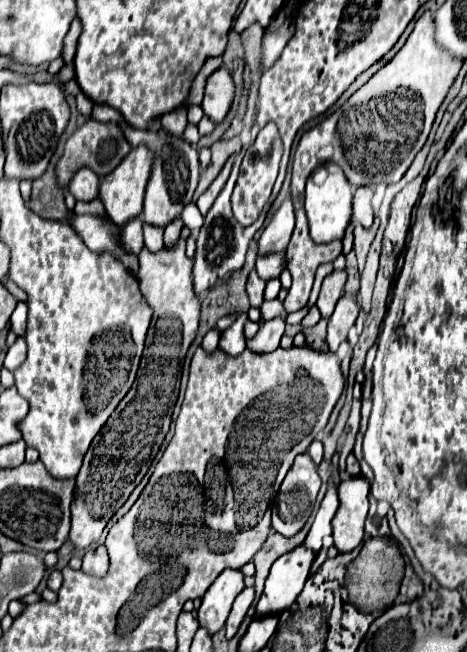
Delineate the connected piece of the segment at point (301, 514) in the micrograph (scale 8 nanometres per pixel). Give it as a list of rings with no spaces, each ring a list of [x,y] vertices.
[[[300,454],[294,460],[294,466],[290,468],[290,472],[286,474],[280,492],[272,504],[272,528],[290,538],[296,532],[302,530],[302,526],[306,524],[306,520],[310,518],[312,510],[314,510],[314,502],[316,502],[316,494],[320,490],[320,476],[316,472],[316,464],[312,462],[312,458],[308,454]]]

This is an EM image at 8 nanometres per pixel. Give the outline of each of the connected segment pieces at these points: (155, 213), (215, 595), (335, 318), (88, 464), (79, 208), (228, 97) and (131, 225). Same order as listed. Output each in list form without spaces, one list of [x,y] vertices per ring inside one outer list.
[[[125,121],[120,122],[123,134],[133,148],[144,144],[154,150],[156,160],[154,160],[154,170],[146,188],[146,198],[144,198],[144,210],[142,210],[142,220],[150,226],[160,226],[164,228],[172,220],[176,220],[184,206],[192,202],[198,176],[200,176],[200,162],[198,162],[198,150],[184,142],[182,138],[168,136],[164,132],[147,132],[147,130],[135,129]]]
[[[224,570],[202,598],[202,606],[198,608],[200,626],[208,628],[212,634],[218,632],[226,624],[234,598],[242,590],[244,574],[240,570]]]
[[[344,294],[338,304],[336,304],[336,310],[334,314],[328,318],[328,346],[330,346],[330,352],[336,352],[340,342],[346,340],[348,336],[348,330],[354,326],[356,318],[358,318],[358,298],[352,296],[352,294]]]
[[[180,238],[174,250],[162,248],[156,254],[144,248],[138,258],[140,288],[154,310],[152,328],[148,330],[144,356],[132,390],[112,412],[100,434],[92,440],[92,446],[84,456],[84,464],[76,476],[76,494],[80,496],[74,496],[72,502],[70,530],[70,540],[76,548],[88,548],[100,540],[108,520],[128,500],[132,490],[148,472],[170,428],[174,402],[180,390],[178,372],[182,360],[198,334],[200,296],[194,292],[192,260],[186,256],[186,240]]]
[[[99,198],[94,199],[92,202],[78,202],[74,208],[74,214],[91,214],[95,216],[106,216],[104,205]]]
[[[224,66],[218,68],[208,78],[202,110],[214,124],[220,124],[226,118],[226,114],[230,112],[230,106],[232,106],[232,100],[234,100],[234,90],[236,90],[234,78]]]
[[[134,218],[128,224],[120,226],[118,240],[122,240],[120,244],[124,248],[128,248],[130,254],[136,254],[138,256],[138,252],[144,248],[144,242],[142,242],[142,220],[140,218]]]

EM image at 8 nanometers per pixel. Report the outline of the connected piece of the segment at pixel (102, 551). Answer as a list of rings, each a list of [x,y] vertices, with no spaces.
[[[94,546],[84,554],[82,570],[92,576],[104,576],[108,572],[108,554],[104,546]]]

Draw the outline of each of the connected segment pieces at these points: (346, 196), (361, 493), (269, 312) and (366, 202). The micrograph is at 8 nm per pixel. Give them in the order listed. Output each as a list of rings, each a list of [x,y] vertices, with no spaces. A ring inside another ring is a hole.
[[[324,164],[326,178],[322,184],[308,182],[305,187],[305,211],[308,219],[309,233],[316,244],[326,244],[332,240],[342,240],[352,218],[352,186],[344,180],[344,172],[336,164]]]
[[[358,476],[338,486],[338,512],[332,520],[334,546],[340,554],[352,552],[364,538],[364,522],[368,514],[368,480]]]
[[[270,300],[270,302],[262,302],[260,314],[262,314],[262,320],[270,320],[270,318],[274,318],[278,314],[286,316],[286,310],[284,310],[284,306],[278,300]]]
[[[360,186],[354,194],[354,220],[360,222],[364,228],[370,228],[374,222],[374,210],[372,210],[372,188]]]

